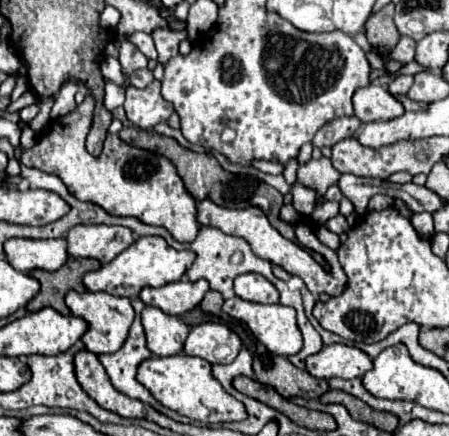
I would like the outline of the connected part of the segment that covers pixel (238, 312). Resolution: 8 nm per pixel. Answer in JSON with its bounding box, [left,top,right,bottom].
[222,298,302,356]

